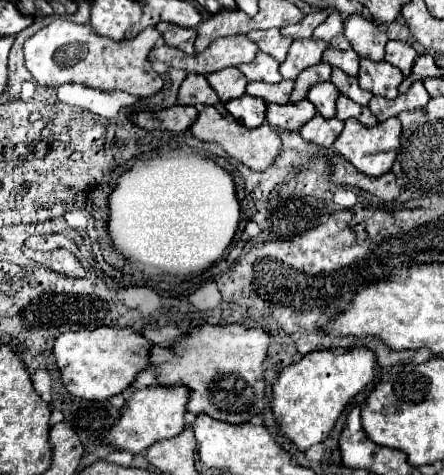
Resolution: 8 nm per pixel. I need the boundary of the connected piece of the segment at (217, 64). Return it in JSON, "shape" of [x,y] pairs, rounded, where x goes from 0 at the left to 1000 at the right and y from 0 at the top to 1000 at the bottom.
{"shape":[[[518,74],[495,78],[464,99],[464,107],[441,116],[419,116],[396,99],[347,99],[342,124],[378,133],[383,141],[432,149],[432,154],[482,154],[509,141],[536,141],[545,133],[563,133],[581,107],[581,95],[563,86],[554,74]]]}

